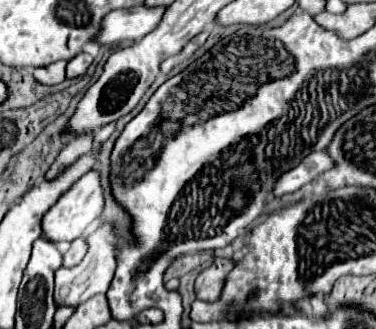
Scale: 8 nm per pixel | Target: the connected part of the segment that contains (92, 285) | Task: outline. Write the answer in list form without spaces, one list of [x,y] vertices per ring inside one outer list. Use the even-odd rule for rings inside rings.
[[[103,225],[93,235],[87,237],[87,243],[89,243],[89,251],[77,267],[71,267],[71,269],[59,267],[55,271],[55,295],[53,297],[55,297],[57,307],[77,307],[85,303],[87,299],[91,299],[93,295],[107,293],[109,289],[109,283],[115,273],[115,249],[119,245],[119,237],[111,233],[109,225]]]

